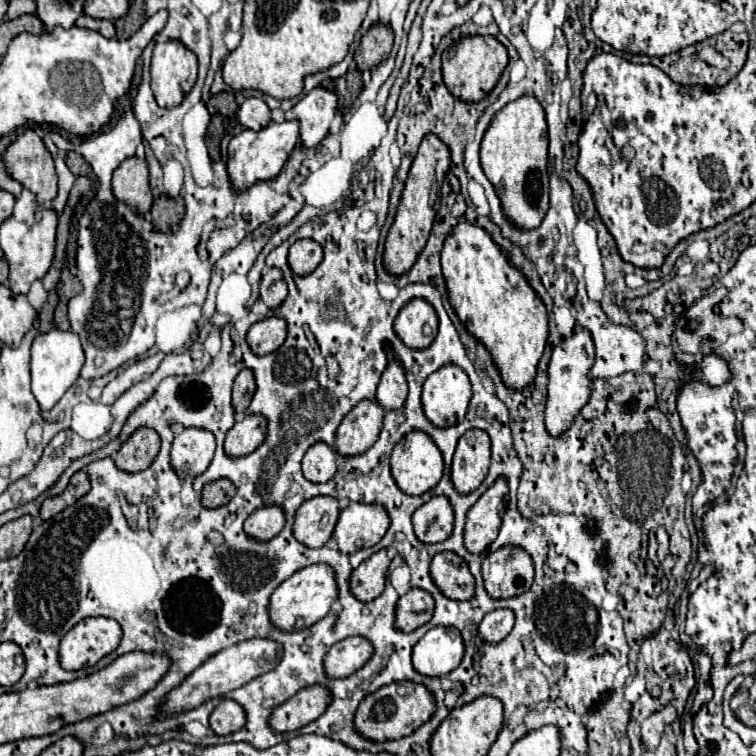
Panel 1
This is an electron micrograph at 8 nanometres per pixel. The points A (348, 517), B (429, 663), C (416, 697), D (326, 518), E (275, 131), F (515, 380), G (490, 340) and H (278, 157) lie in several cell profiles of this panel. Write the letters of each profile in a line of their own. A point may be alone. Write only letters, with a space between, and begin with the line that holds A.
A
B
C
D
E H
F G

